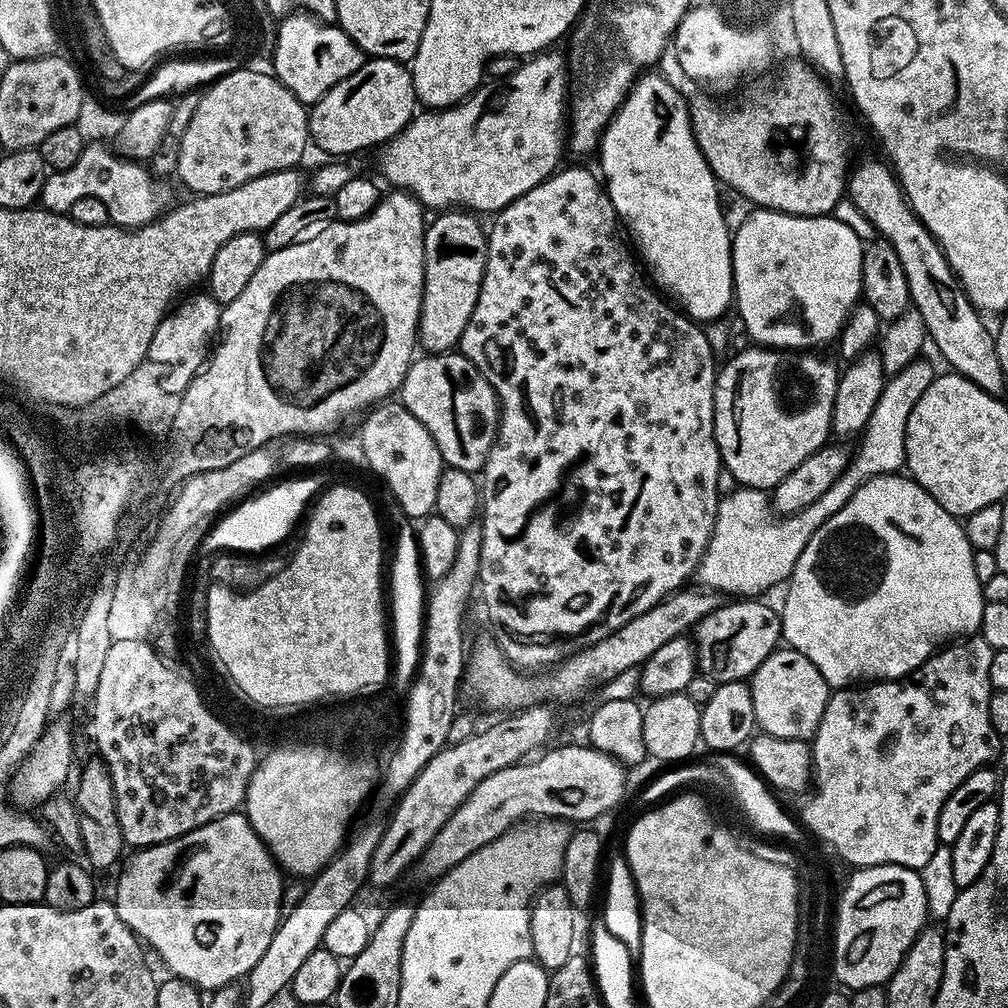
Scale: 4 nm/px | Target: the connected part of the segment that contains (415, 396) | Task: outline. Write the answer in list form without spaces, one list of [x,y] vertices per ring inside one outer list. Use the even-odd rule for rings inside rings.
[[[453,350],[449,353],[426,354],[422,358],[413,359],[412,365],[406,370],[404,381],[398,389],[399,403],[426,427],[447,467],[473,474],[483,471],[499,424],[499,400],[495,390],[487,378],[461,352]]]

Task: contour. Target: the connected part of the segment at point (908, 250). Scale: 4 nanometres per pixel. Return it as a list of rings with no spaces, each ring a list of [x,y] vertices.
[[[864,160],[860,165],[851,169],[848,183],[846,185],[846,196],[852,204],[880,231],[879,235],[892,244],[897,252],[898,260],[902,264],[909,282],[909,294],[915,311],[922,314],[922,322],[926,329],[926,336],[929,341],[936,343],[938,351],[944,355],[944,360],[949,364],[951,371],[958,376],[965,376],[974,386],[986,390],[986,394],[1003,397],[1006,378],[1002,374],[1002,362],[998,362],[996,353],[996,338],[984,324],[980,324],[981,313],[969,300],[956,273],[952,271],[948,257],[945,256],[936,239],[929,234],[928,228],[917,218],[916,213],[908,206],[908,201],[900,187],[899,179],[894,175],[887,163],[879,164],[876,160]]]

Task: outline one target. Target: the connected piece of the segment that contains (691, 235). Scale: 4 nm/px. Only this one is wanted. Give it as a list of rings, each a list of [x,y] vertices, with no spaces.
[[[656,70],[645,71],[632,85],[600,137],[599,171],[617,217],[632,230],[635,247],[643,265],[646,264],[644,268],[649,272],[649,279],[659,285],[691,319],[716,322],[734,300],[732,236],[730,224],[728,228],[720,209],[721,189],[716,175],[710,170],[692,133],[688,106],[689,101],[680,97],[679,90],[666,77],[659,76]]]

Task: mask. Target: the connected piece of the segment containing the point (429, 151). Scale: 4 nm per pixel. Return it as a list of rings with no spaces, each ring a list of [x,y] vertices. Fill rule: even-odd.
[[[545,50],[525,59],[516,71],[497,84],[500,84],[497,88],[477,88],[467,100],[450,108],[424,110],[413,115],[411,122],[383,149],[380,172],[385,182],[392,184],[388,186],[415,196],[428,210],[463,206],[477,213],[495,214],[557,171],[564,148],[566,152],[564,103],[570,100],[563,58],[556,50]]]

